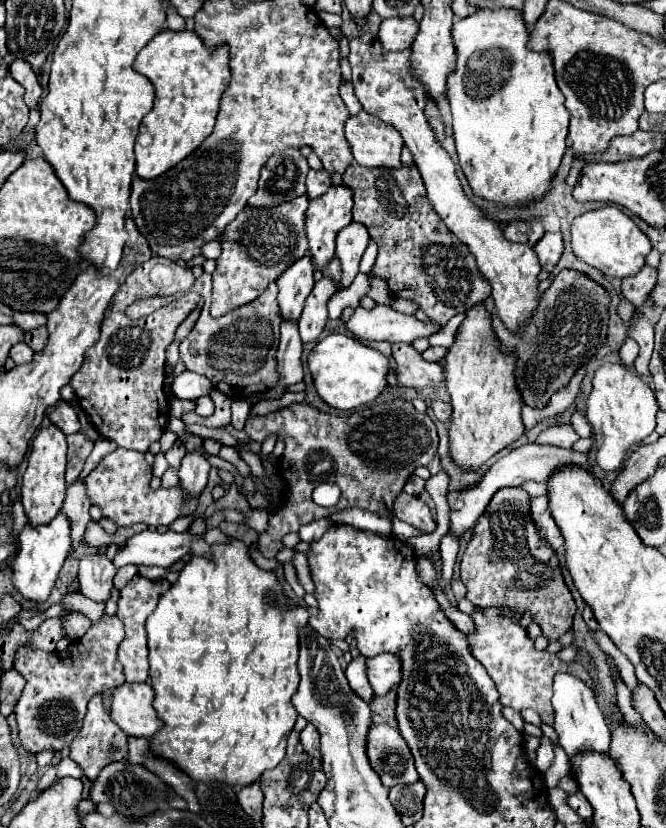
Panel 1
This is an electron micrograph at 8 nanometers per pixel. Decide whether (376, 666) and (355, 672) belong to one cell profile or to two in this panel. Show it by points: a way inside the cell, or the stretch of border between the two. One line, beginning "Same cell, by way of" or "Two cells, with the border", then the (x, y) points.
Two cells, with the border (368, 657), (368, 661), (366, 662), (367, 679), (369, 680), (369, 683), (371, 684), (371, 687), (373, 688), (373, 691), (375, 692), (376, 696)

